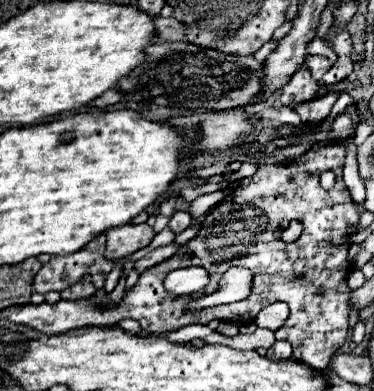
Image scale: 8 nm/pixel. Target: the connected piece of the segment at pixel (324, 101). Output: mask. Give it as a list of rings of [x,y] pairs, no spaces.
[[[332,92],[332,94],[326,94],[322,98],[314,98],[310,102],[298,104],[294,110],[300,116],[300,120],[304,120],[304,124],[316,126],[316,124],[320,124],[322,120],[326,120],[330,116],[330,110],[332,110],[336,100],[338,100],[338,94]]]

